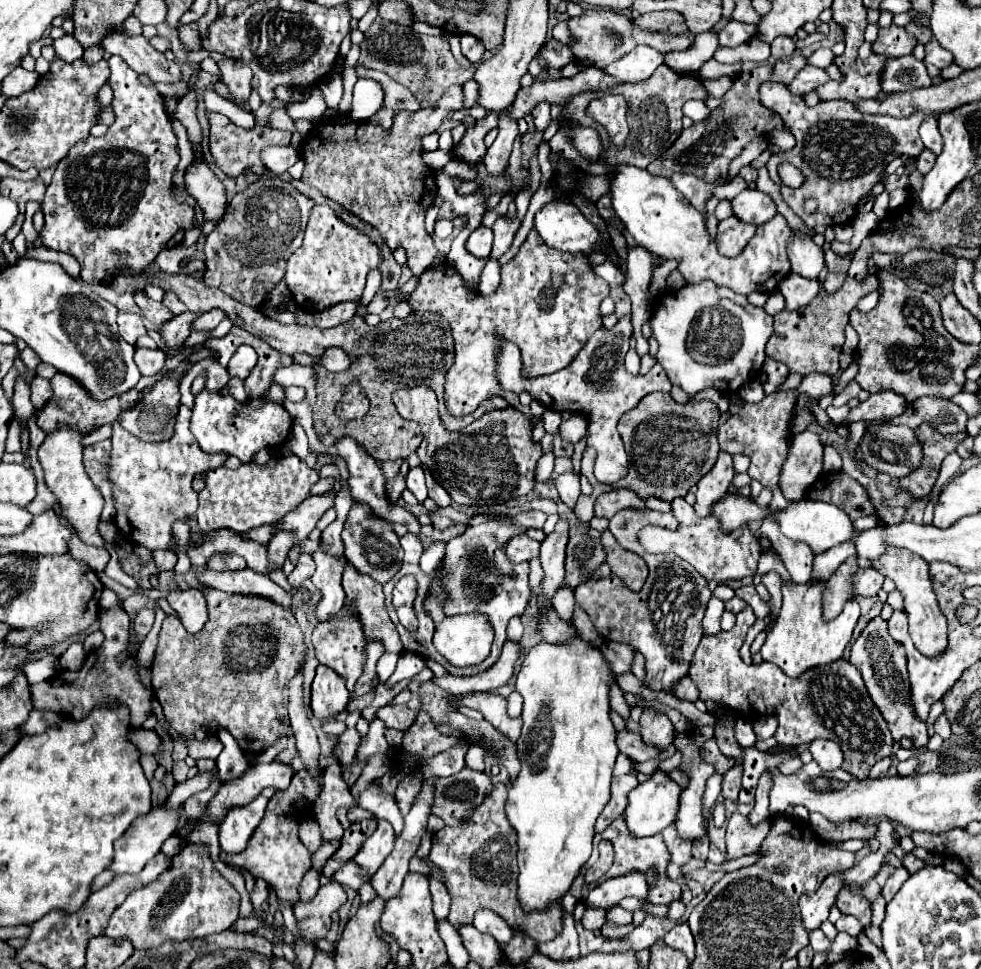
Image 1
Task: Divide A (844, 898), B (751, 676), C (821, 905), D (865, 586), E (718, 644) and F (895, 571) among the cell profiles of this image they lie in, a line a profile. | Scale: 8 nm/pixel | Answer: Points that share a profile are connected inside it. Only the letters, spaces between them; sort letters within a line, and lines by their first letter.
A
B E
C
D
F

